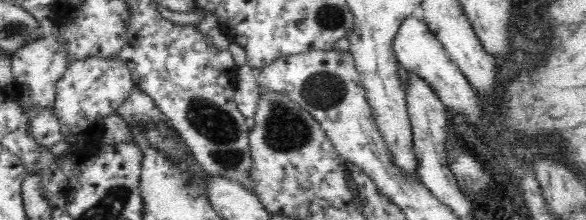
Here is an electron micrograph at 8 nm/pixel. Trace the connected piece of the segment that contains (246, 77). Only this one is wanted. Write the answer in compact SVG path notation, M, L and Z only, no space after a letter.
M249 64L238 67L236 93L234 95L237 109L241 115L245 116L250 130L255 125L255 111L257 111L257 103L259 103L262 95L262 89L257 85L254 71L255 69Z

